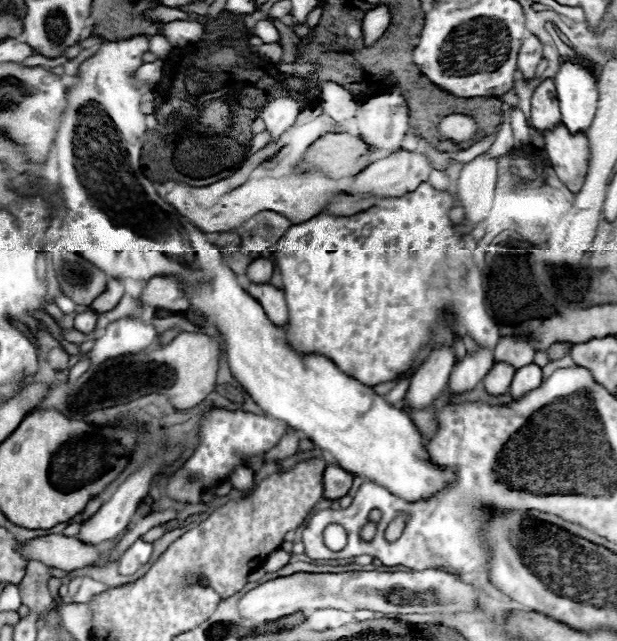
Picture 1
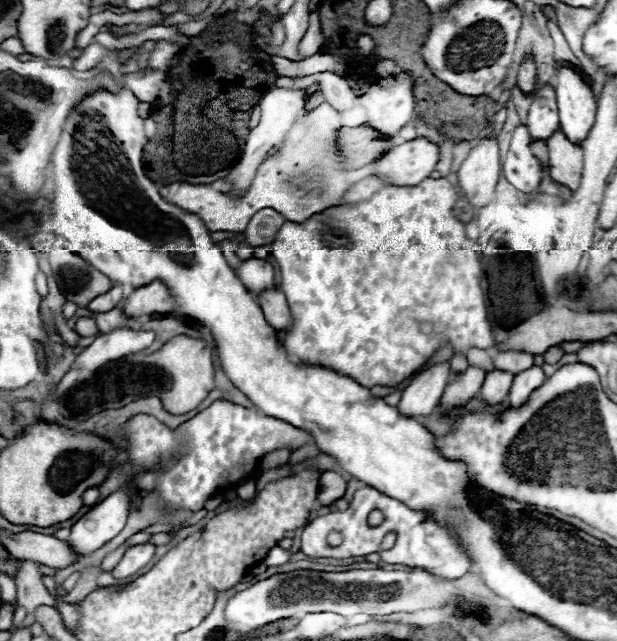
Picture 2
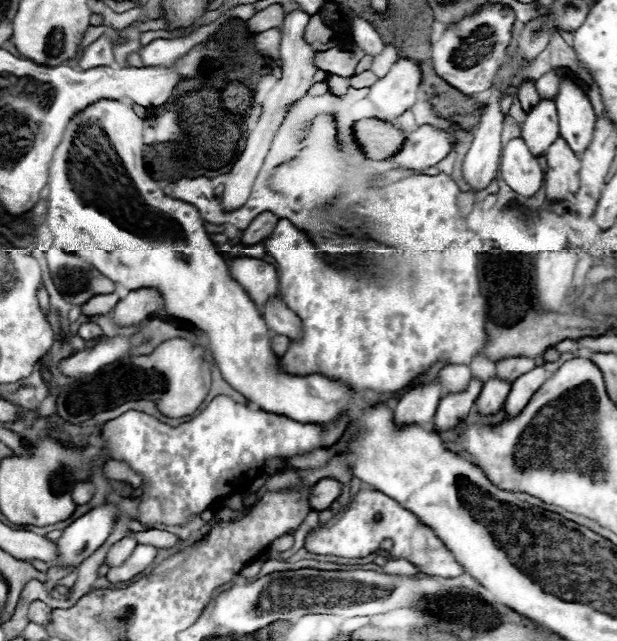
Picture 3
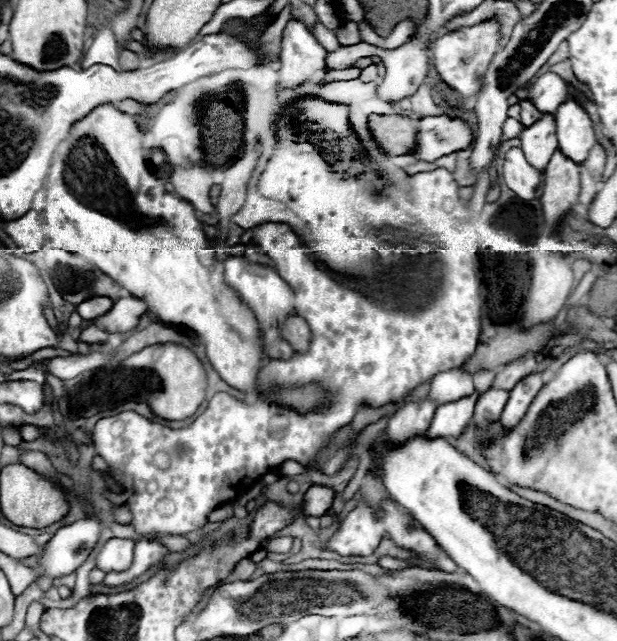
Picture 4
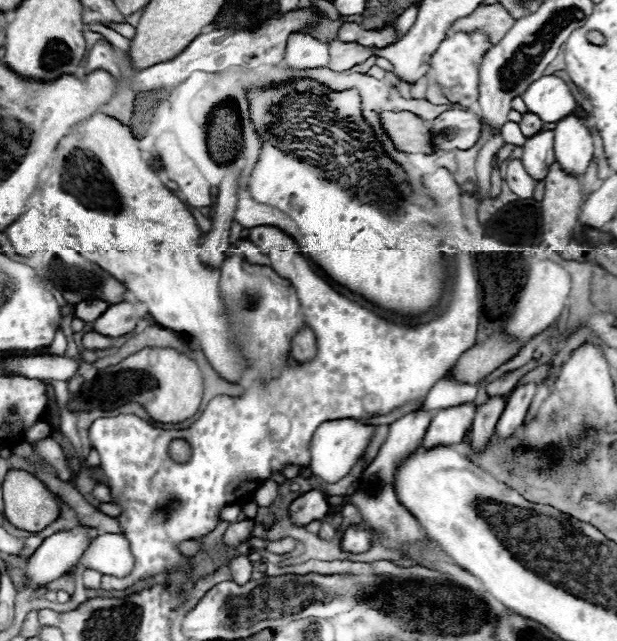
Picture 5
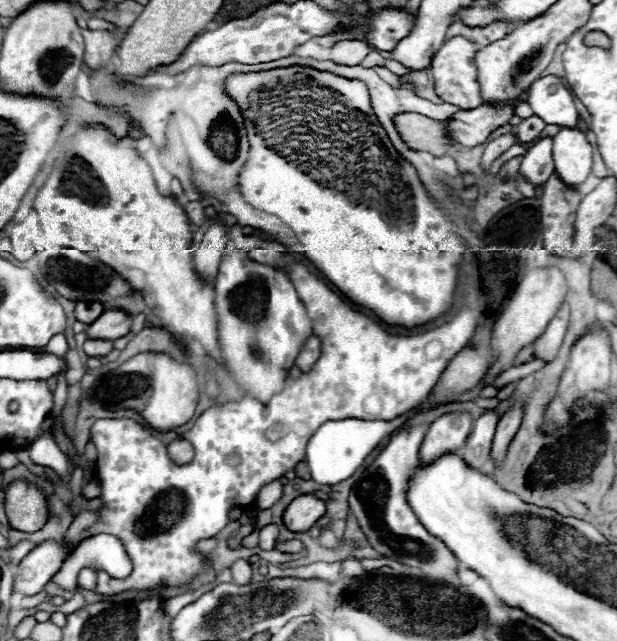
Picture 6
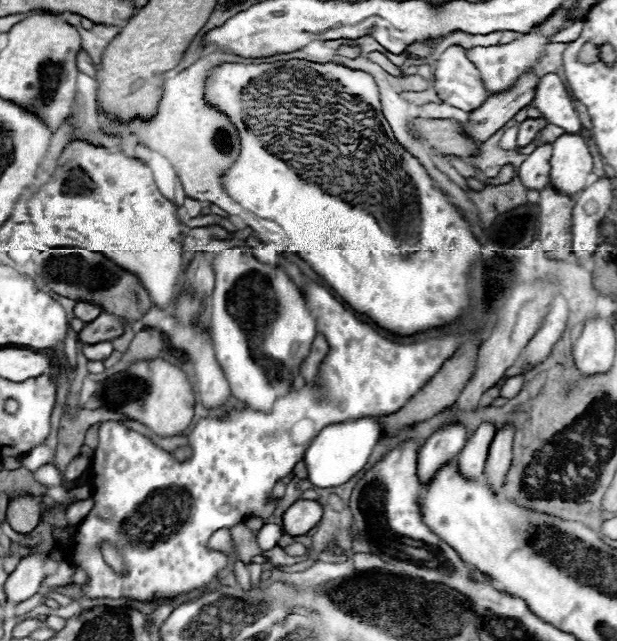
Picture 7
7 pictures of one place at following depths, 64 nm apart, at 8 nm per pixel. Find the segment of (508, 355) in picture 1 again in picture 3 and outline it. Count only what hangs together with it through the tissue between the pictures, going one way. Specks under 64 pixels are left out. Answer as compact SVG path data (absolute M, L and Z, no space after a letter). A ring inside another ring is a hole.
M518 356L518 358L508 358L508 360L502 360L496 364L496 372L498 372L498 378L500 380L506 380L506 382L514 382L516 378L520 378L522 374L534 370L536 364L532 358L526 358L526 356Z

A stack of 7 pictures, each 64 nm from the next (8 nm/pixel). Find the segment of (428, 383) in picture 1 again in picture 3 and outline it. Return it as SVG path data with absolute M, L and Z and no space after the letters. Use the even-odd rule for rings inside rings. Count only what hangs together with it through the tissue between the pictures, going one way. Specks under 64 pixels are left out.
M432 380L428 386L416 386L402 394L398 406L394 408L394 424L402 426L424 426L428 424L440 402L440 384Z

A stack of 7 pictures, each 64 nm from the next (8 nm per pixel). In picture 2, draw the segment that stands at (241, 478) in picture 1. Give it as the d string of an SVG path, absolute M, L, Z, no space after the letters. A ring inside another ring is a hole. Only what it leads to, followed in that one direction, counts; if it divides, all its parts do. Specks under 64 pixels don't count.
M244 478L244 480L236 486L236 494L238 494L244 502L252 500L252 498L256 496L256 486L254 486L254 480L252 480L252 478Z

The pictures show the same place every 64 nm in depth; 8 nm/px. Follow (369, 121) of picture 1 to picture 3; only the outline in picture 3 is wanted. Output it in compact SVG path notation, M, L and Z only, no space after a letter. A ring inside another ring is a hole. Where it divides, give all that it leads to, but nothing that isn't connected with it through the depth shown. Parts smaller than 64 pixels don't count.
M398 58L390 72L370 88L370 100L380 108L378 118L394 122L406 108L416 102L422 70L412 58Z

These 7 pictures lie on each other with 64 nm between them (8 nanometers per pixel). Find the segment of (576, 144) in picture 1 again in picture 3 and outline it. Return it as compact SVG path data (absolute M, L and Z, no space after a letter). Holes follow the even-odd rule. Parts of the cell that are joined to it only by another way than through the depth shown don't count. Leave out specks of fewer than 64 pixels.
M558 138L546 156L548 170L546 170L546 200L548 202L562 202L566 196L574 196L578 192L578 170L580 158L568 148L568 144Z

